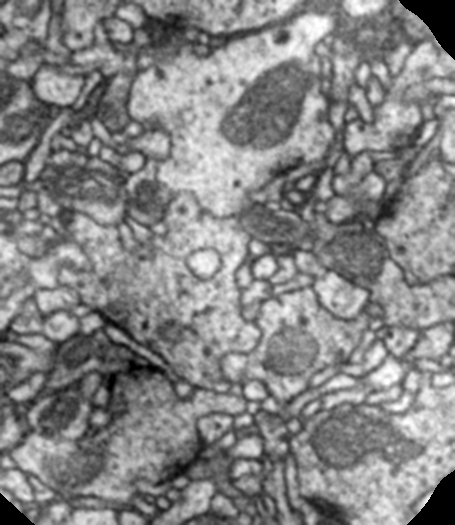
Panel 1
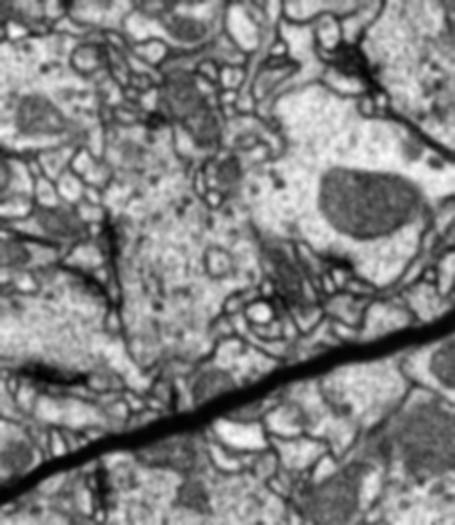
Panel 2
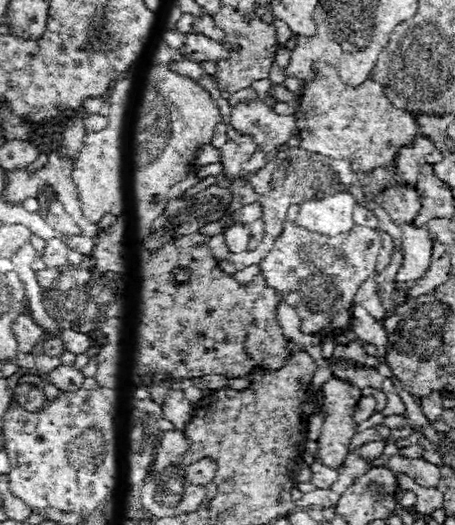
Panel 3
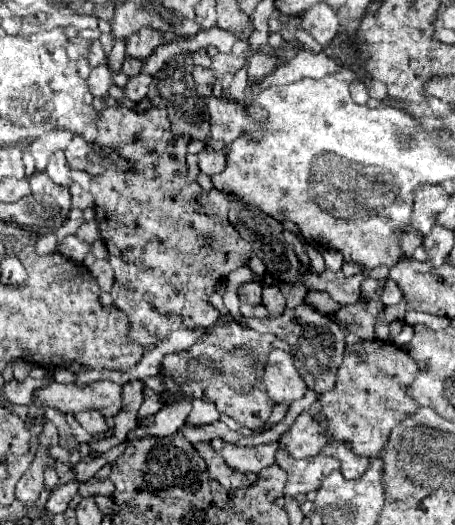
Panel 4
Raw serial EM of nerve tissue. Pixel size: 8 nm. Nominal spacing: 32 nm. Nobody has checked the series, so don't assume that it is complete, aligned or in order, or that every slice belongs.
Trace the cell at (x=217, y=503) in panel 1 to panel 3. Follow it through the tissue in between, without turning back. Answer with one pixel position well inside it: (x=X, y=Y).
(x=371, y=450)

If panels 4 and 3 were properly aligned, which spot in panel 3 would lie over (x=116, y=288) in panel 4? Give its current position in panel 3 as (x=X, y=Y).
(x=224, y=372)

